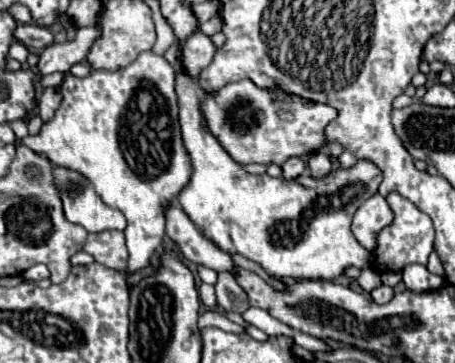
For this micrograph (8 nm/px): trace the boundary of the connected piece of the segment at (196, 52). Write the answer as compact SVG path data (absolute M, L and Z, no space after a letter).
M195 31L183 45L181 65L191 77L199 77L201 67L209 65L215 57L215 45L209 37L205 37L201 31Z

